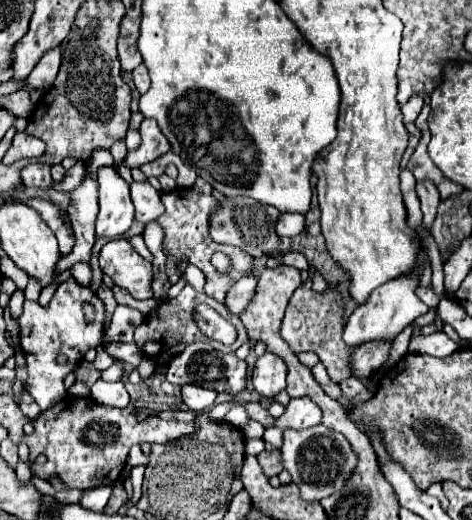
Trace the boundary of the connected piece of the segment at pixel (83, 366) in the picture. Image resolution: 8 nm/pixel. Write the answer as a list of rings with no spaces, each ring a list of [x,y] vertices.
[[[86,361],[78,363],[78,369],[74,369],[74,373],[76,373],[76,379],[84,381],[88,387],[92,387],[92,383],[96,383],[100,379],[100,373],[94,369],[94,365],[86,363]]]

